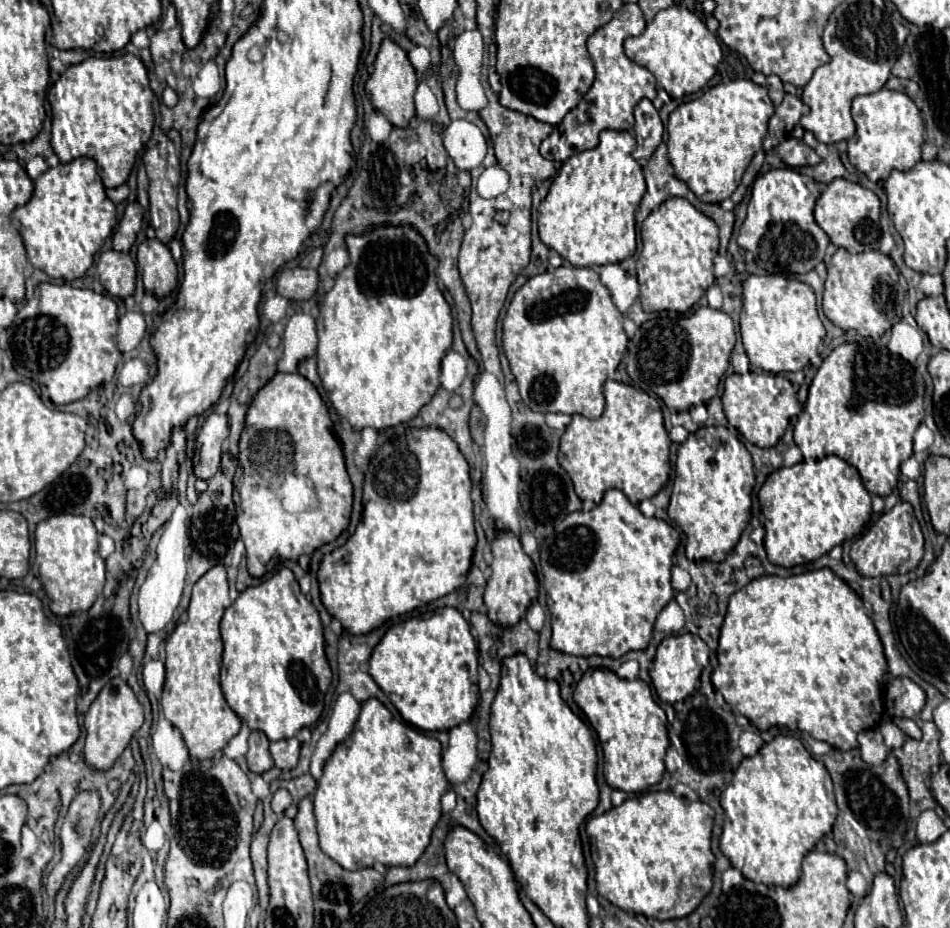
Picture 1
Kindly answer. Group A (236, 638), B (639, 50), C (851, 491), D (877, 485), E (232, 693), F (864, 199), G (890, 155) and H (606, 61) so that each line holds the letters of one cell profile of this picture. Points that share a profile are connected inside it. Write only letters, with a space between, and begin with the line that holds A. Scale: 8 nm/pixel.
A E
B
C
D
F
G
H

